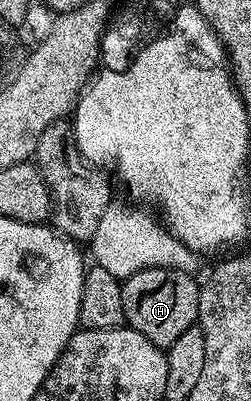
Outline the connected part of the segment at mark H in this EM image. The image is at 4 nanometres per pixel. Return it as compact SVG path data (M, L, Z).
M143 268L143 272L135 272L131 277L124 279L121 284L123 292L123 316L129 329L139 332L139 336L147 336L151 344L168 348L187 332L187 328L198 325L197 313L199 312L199 296L201 286L193 279L194 275L187 270L167 268Z

